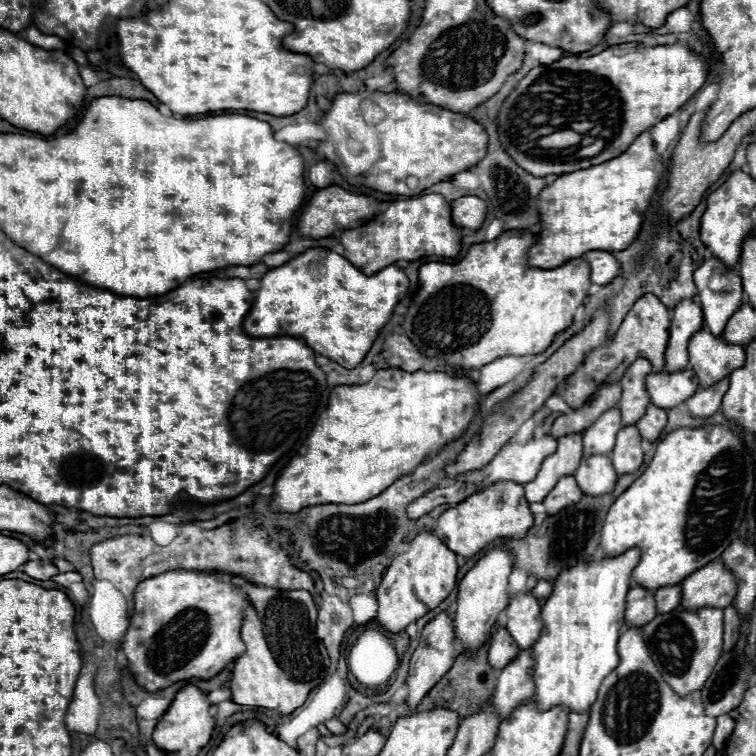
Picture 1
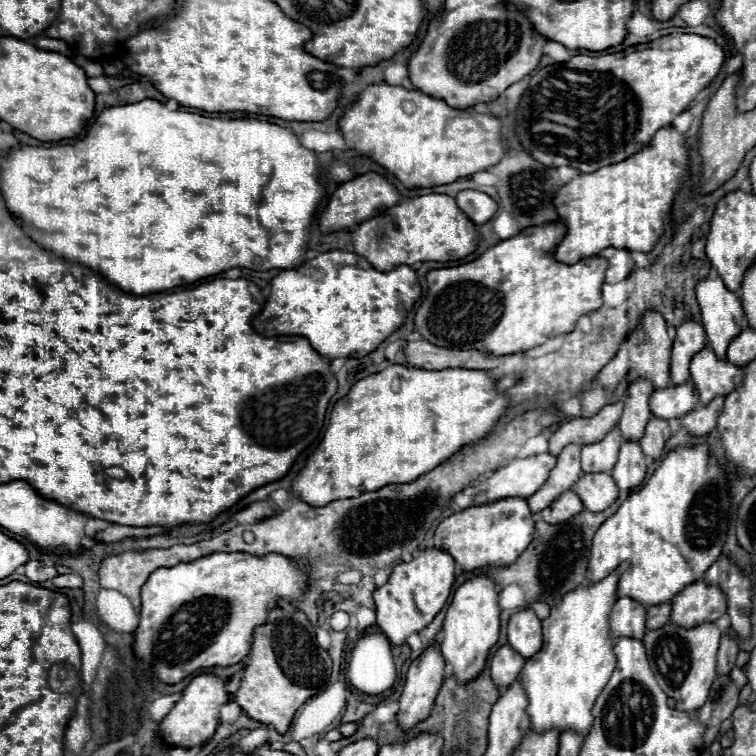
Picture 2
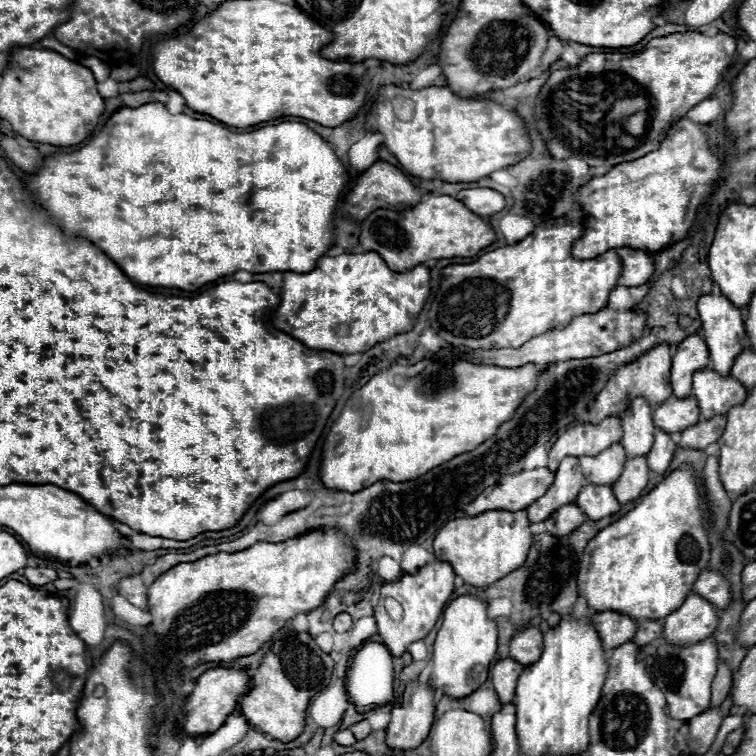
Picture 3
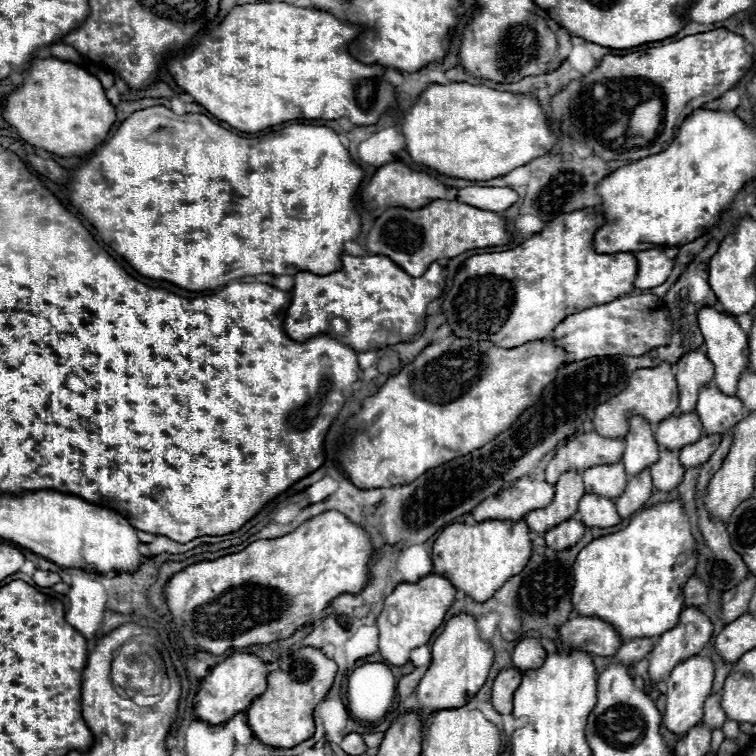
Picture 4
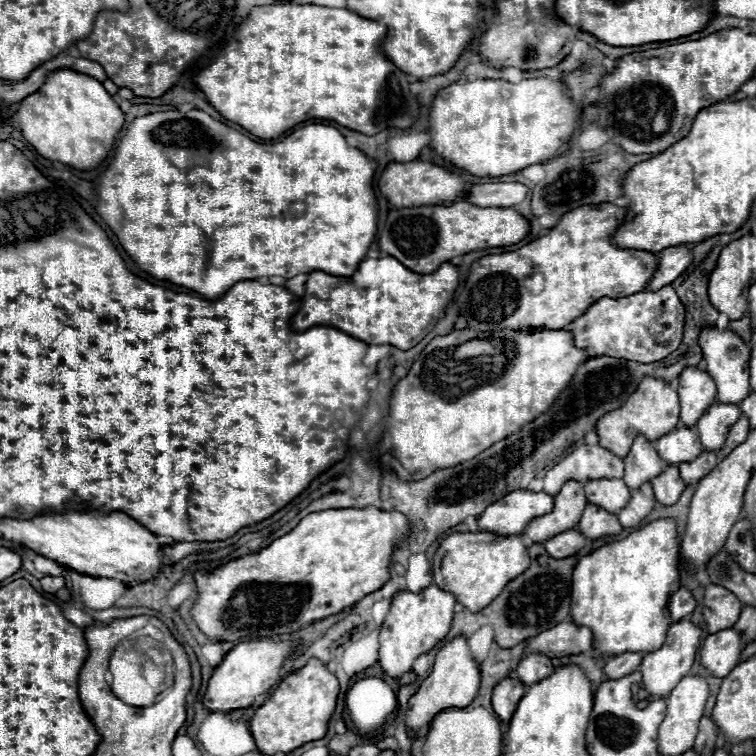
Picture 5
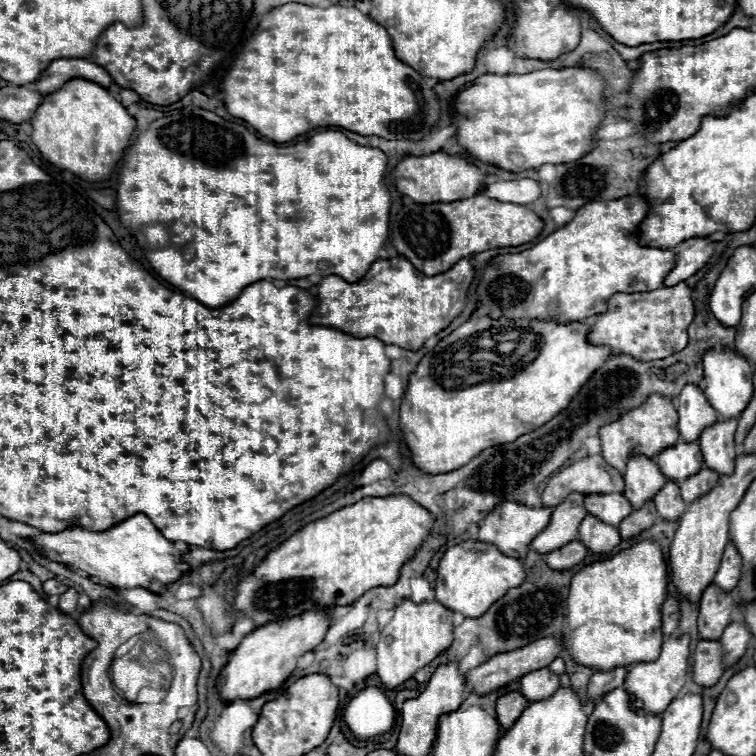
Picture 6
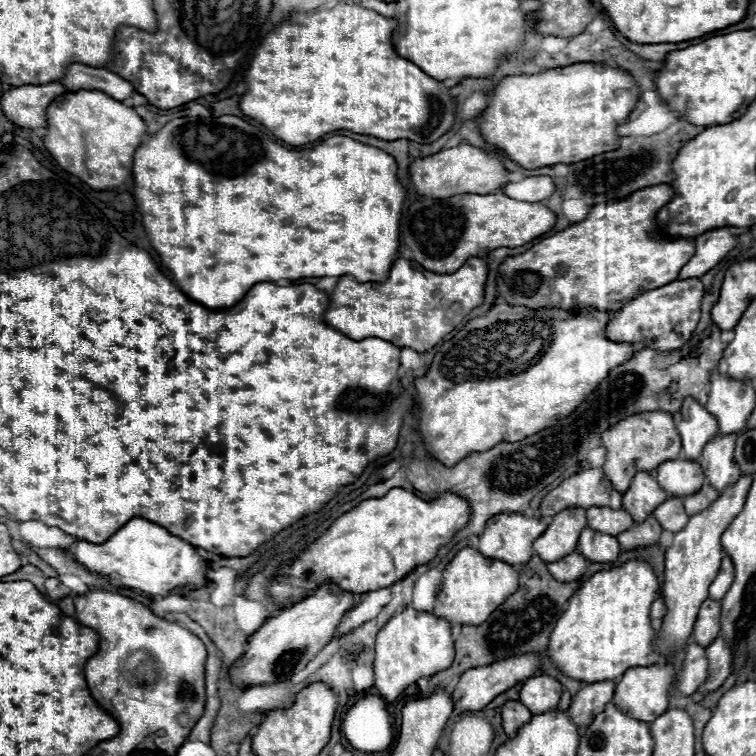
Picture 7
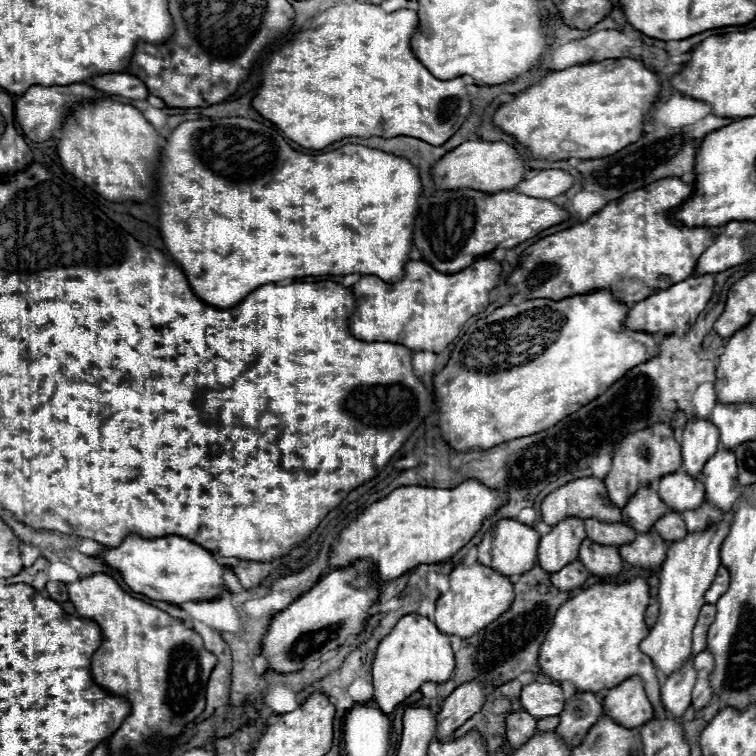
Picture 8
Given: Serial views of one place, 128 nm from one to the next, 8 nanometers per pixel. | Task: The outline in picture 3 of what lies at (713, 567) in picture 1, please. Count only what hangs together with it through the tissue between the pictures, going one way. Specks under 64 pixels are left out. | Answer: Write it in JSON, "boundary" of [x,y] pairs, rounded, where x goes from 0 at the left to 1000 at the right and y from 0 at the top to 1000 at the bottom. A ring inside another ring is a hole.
{"boundary":[[[913,786],[907,796],[878,820],[878,847],[889,854],[913,854],[939,844],[947,833],[950,815],[944,802],[926,788]]]}

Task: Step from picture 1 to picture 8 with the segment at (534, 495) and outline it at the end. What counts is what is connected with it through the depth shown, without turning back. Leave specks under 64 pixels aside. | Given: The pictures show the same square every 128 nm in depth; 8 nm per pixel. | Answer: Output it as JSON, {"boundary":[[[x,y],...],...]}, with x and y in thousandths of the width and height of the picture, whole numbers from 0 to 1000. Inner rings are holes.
{"boundary":[[[749,685],[738,690],[728,706],[714,712],[712,722],[712,746],[722,757],[738,757],[746,746],[765,741],[765,725],[775,712],[772,690],[767,685]]]}

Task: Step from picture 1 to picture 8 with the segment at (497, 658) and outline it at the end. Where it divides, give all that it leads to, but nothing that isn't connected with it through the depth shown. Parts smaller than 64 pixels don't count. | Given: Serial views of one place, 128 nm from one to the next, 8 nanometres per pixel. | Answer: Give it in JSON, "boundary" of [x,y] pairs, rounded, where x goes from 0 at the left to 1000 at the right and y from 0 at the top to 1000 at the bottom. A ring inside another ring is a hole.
{"boundary":[[[677,942],[669,947],[669,974],[677,989],[688,989],[709,971],[709,950],[698,942]]]}

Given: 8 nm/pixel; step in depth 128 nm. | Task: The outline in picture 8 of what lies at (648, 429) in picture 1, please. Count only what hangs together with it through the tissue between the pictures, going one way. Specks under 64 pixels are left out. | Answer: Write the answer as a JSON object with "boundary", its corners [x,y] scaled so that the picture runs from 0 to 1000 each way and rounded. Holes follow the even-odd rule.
{"boundary":[[[894,677],[878,680],[878,683],[865,693],[865,701],[868,701],[881,717],[897,717],[897,714],[902,714],[902,712],[910,706],[902,683],[894,680]]]}

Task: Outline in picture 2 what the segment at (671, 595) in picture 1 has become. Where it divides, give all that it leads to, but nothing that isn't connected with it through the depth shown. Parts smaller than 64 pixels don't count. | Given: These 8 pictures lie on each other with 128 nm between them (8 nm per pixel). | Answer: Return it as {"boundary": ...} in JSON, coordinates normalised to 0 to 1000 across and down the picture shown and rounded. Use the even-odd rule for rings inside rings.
{"boundary":[[[873,799],[865,804],[857,804],[854,810],[854,836],[876,831],[884,823],[886,815],[886,799]]]}

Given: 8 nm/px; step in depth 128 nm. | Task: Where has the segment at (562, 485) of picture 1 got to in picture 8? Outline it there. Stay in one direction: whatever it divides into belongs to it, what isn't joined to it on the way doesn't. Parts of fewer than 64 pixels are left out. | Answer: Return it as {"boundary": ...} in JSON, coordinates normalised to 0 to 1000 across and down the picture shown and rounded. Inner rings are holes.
{"boundary":[[[757,743],[751,749],[746,749],[741,757],[733,757],[728,759],[730,765],[730,772],[743,780],[743,783],[757,783],[762,778],[767,778],[775,765],[778,765],[778,754],[767,746],[767,743]]]}

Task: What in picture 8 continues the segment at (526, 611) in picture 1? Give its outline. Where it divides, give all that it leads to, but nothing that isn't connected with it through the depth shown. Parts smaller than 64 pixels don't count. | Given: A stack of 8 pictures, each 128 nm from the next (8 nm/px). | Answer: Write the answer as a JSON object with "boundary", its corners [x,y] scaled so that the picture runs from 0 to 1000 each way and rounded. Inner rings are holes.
{"boundary":[[[704,902],[690,910],[688,929],[698,944],[717,952],[725,947],[738,947],[746,939],[749,923],[743,910],[733,902]]]}

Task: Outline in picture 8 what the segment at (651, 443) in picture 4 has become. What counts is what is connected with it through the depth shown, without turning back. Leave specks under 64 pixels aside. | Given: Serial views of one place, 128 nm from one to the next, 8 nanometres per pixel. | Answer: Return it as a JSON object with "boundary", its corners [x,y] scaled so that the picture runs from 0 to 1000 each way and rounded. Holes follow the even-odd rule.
{"boundary":[[[849,643],[833,664],[823,672],[823,690],[836,696],[841,706],[854,706],[862,701],[865,690],[884,677],[884,669],[873,661],[870,651],[860,643]]]}

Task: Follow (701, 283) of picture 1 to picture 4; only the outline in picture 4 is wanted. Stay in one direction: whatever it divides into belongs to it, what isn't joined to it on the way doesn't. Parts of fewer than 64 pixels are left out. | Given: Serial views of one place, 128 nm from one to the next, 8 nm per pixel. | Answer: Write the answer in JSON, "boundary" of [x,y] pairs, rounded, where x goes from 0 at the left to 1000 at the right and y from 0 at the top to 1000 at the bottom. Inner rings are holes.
{"boundary":[[[929,407],[923,413],[923,426],[926,426],[929,444],[931,444],[934,471],[944,481],[944,489],[947,489],[944,508],[960,524],[971,524],[976,516],[979,495],[989,487],[989,468],[992,468],[989,466],[989,444],[981,439],[981,434],[976,431],[976,426],[968,415],[960,415],[960,413],[952,415],[944,407]]]}

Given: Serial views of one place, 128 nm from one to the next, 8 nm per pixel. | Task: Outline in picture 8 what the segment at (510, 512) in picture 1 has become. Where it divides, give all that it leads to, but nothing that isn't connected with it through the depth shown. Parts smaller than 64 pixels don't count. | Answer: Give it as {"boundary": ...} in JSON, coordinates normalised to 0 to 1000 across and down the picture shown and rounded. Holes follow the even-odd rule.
{"boundary":[[[608,746],[595,757],[593,783],[582,786],[582,791],[577,794],[577,828],[587,839],[608,841],[611,847],[622,844],[659,820],[677,802],[677,794],[680,778],[669,762],[661,762],[651,751],[640,751],[635,746],[627,746],[622,751]]]}

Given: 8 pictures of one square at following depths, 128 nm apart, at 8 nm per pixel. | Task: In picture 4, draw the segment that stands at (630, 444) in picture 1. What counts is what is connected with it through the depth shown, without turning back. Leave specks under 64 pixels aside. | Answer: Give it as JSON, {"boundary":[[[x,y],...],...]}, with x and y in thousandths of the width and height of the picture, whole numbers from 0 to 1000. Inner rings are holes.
{"boundary":[[[852,622],[847,630],[831,630],[831,640],[825,653],[815,661],[815,675],[823,685],[839,683],[857,664],[862,653],[862,632],[860,624]]]}

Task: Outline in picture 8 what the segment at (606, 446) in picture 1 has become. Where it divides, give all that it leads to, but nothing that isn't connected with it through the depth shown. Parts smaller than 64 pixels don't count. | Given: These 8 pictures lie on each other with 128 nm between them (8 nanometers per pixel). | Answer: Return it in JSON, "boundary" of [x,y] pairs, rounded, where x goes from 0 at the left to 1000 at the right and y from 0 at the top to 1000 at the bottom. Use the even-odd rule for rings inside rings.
{"boundary":[[[778,685],[772,688],[772,696],[775,696],[775,709],[794,722],[820,725],[823,720],[833,720],[841,712],[841,704],[836,704],[836,698],[831,698],[825,690],[799,693],[786,685]]]}

